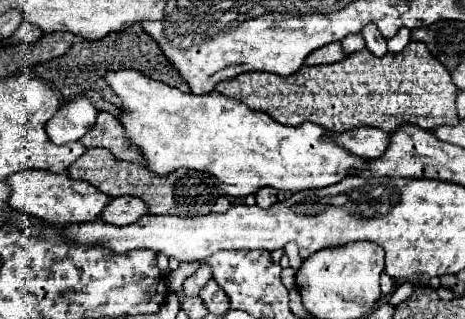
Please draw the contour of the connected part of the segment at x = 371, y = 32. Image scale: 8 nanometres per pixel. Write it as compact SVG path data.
M374 23L366 25L366 27L362 29L362 35L364 35L364 39L366 39L366 47L368 47L376 57L386 55L386 39L380 35L380 31L378 31L378 27L374 27Z

